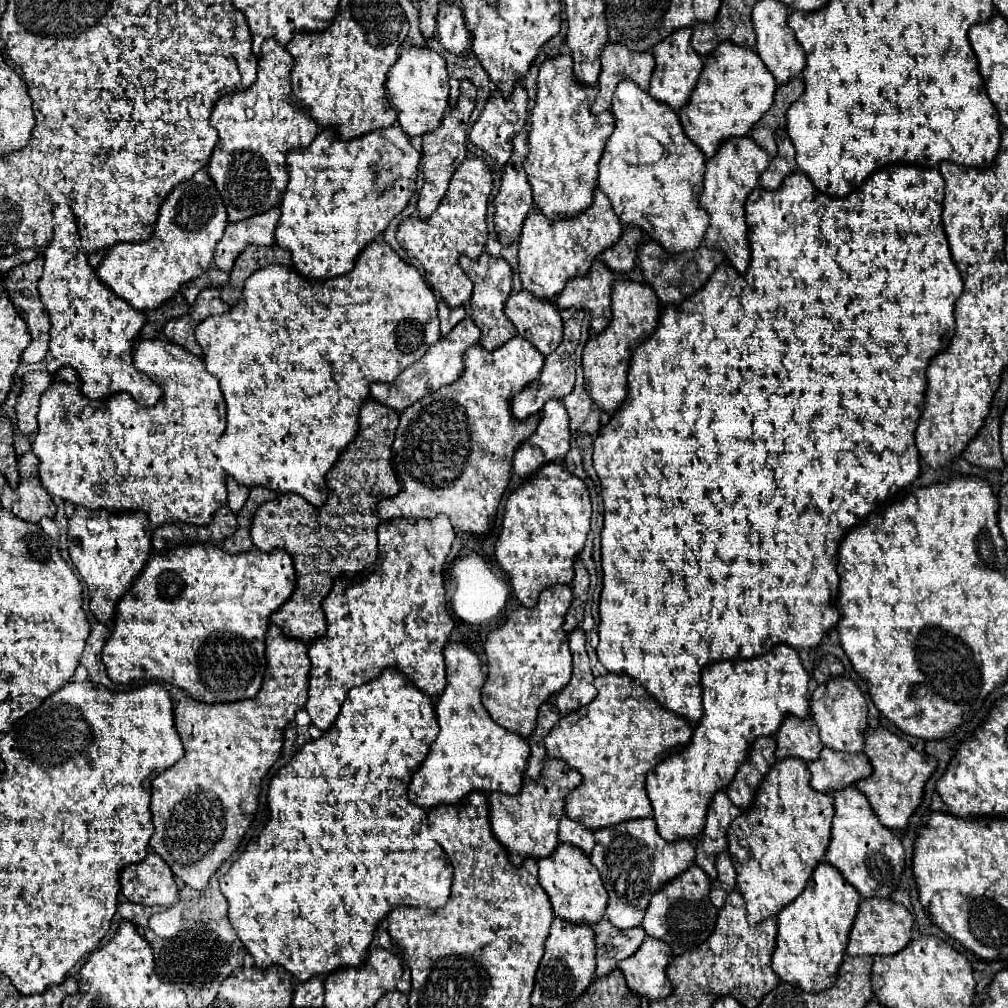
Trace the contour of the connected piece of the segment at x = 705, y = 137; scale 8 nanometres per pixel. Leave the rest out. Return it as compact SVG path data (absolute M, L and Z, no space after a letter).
M721 42L721 46L717 46L717 50L709 54L709 58L705 58L703 72L697 80L695 90L691 92L689 102L679 110L683 130L691 138L691 142L695 142L703 150L703 154L711 158L717 152L721 142L725 142L731 136L743 136L751 130L751 126L771 108L775 88L777 88L777 80L767 70L767 66L761 62L757 52L745 46L733 46L733 42Z

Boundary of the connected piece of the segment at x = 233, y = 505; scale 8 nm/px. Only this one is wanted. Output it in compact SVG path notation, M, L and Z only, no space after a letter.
M227 478L227 490L229 490L227 506L237 514L249 496L249 488L241 486L239 482L233 482L233 478Z

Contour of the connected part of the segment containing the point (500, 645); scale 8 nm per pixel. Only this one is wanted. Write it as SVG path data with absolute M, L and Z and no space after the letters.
M569 584L547 586L539 594L537 606L519 606L507 614L503 624L487 634L487 680L481 690L483 706L499 726L521 734L523 738L533 732L539 706L571 678L571 652L563 630L569 604Z

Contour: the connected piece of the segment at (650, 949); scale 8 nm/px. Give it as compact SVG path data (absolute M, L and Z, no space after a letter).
M647 936L639 950L621 960L617 968L623 972L627 986L633 992L647 996L649 1000L659 1000L671 994L671 982L665 976L671 956L671 948L665 942Z

